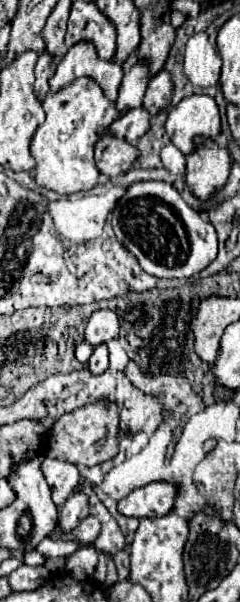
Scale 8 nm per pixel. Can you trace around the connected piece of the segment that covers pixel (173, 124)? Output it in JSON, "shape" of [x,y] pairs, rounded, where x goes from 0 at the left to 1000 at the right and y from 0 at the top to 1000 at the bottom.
{"shape":[[[804,156],[704,183],[688,216],[763,256],[804,256],[821,226],[896,233],[921,219],[913,179],[879,159]]]}

